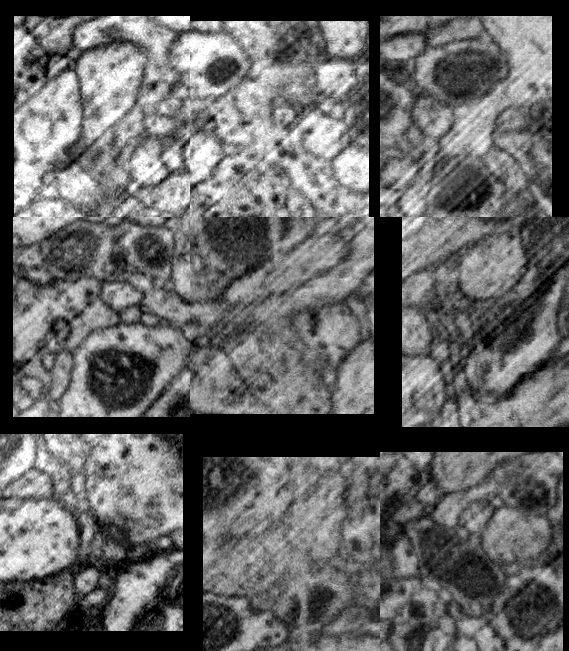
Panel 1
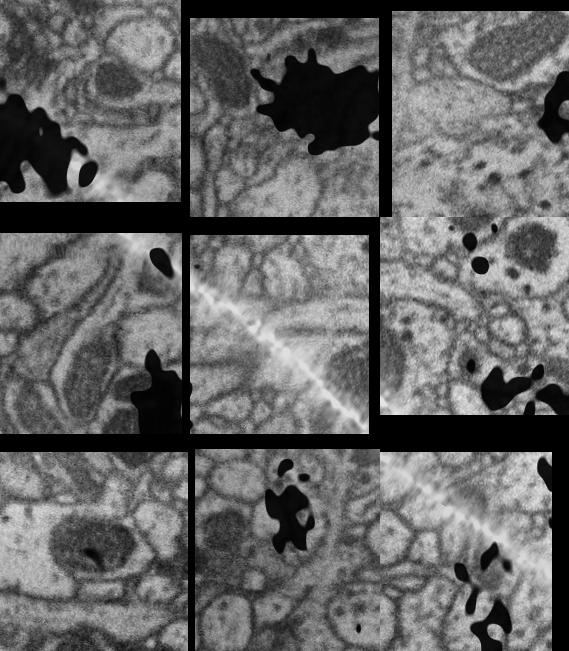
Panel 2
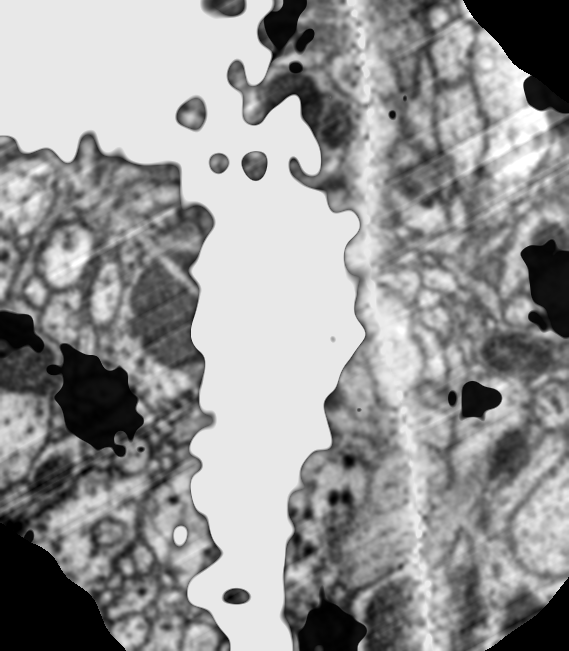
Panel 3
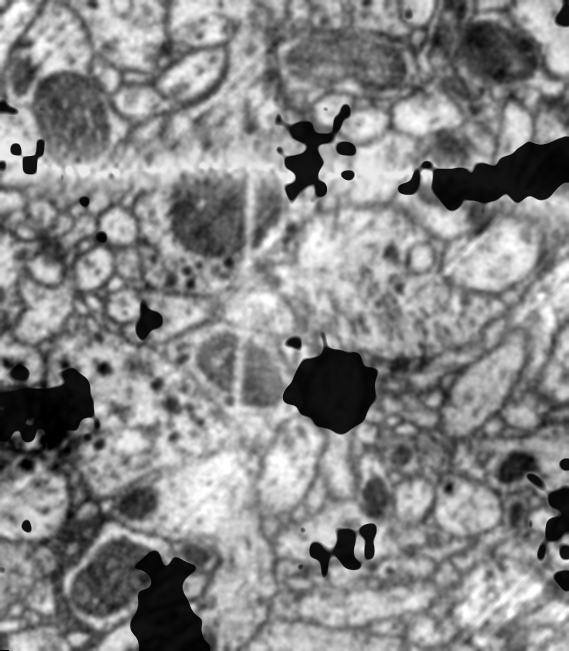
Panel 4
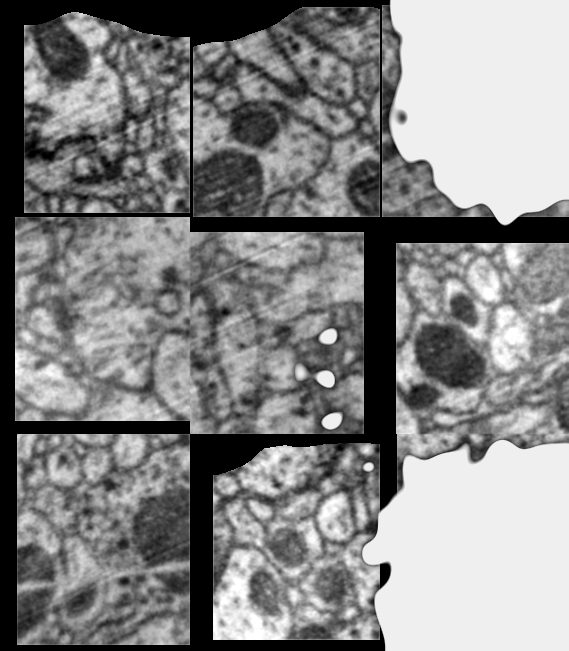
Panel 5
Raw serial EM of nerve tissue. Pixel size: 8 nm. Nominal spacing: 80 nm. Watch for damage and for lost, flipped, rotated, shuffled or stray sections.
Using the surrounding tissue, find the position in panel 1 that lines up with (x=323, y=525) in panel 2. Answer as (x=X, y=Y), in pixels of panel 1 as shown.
(x=275, y=143)

